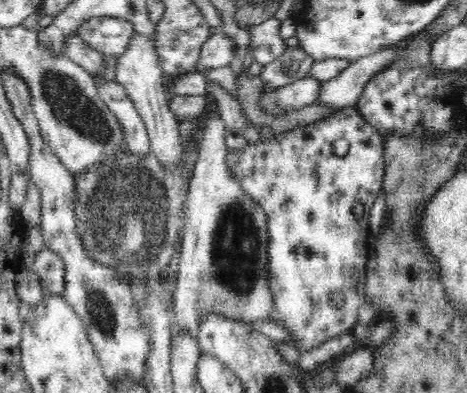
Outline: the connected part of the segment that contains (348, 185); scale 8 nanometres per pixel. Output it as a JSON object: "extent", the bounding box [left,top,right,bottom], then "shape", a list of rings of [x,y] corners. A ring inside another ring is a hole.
{"extent":[227,107,386,352],"shape":[[[348,107],[344,111],[339,111],[332,116],[323,117],[315,123],[299,126],[288,132],[284,132],[278,136],[273,136],[267,142],[250,143],[240,149],[228,151],[227,161],[229,171],[240,181],[242,190],[252,197],[256,204],[262,206],[264,214],[266,214],[266,224],[269,234],[268,244],[268,274],[270,274],[270,290],[274,294],[274,312],[272,317],[274,321],[287,326],[290,330],[290,341],[300,349],[300,352],[308,351],[312,347],[318,347],[323,341],[332,337],[337,337],[344,333],[347,329],[352,329],[358,323],[358,309],[367,303],[365,295],[365,279],[366,266],[368,263],[368,243],[366,243],[366,235],[368,235],[368,218],[370,217],[370,208],[382,189],[384,173],[386,173],[386,162],[384,162],[383,152],[384,138],[372,126],[368,124],[365,117],[362,116],[357,107]],[[337,139],[345,139],[348,141],[348,151],[346,155],[336,155],[334,152],[334,142]],[[341,290],[345,300],[344,304],[338,308],[330,306],[328,295],[331,291]]]}

